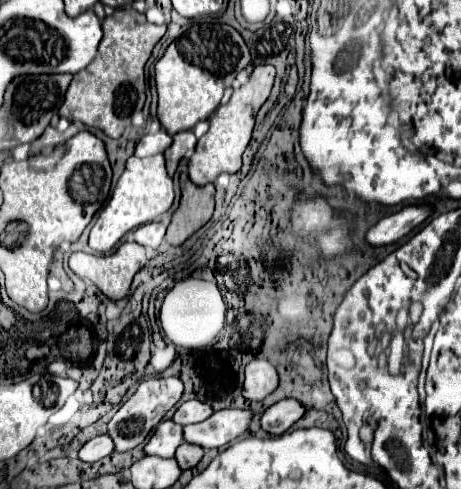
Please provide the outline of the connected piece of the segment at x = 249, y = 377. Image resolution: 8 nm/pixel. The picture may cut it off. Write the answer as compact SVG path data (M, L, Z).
M252 360L246 366L246 380L242 396L250 402L264 400L278 386L278 372L268 360Z

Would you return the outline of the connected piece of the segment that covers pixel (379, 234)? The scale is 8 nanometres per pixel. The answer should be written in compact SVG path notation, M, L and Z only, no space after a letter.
M428 204L404 206L400 212L394 212L394 214L382 218L374 228L370 228L370 232L366 234L366 240L372 246L392 244L392 242L404 238L406 234L410 234L426 218L430 218L432 212L434 212L434 208Z

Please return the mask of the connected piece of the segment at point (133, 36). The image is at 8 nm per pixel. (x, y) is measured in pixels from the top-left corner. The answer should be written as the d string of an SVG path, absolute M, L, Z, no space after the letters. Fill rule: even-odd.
M118 8L112 16L104 18L102 30L104 38L98 46L98 54L92 64L74 74L64 104L60 106L60 116L80 120L86 126L96 126L110 138L120 138L130 126L132 112L144 106L144 64L156 42L166 34L166 26L150 24L146 16L134 8Z

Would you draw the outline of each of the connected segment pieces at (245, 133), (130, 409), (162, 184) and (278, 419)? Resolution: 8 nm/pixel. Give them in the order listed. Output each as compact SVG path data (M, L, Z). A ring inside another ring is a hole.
M256 66L250 74L250 80L232 92L230 100L222 104L212 116L210 116L210 130L198 140L196 152L188 162L188 174L190 180L198 186L204 186L208 182L214 182L218 174L222 172L238 172L242 168L242 154L250 142L252 128L254 128L254 116L260 110L260 106L270 96L272 84L274 84L274 66Z
M176 376L168 378L148 378L140 382L138 390L126 400L126 404L114 414L114 418L108 422L108 434L116 442L118 452L126 452L146 440L146 436L156 428L156 424L164 418L164 414L180 400L184 390L184 384Z
M135 149L134 154L128 158L126 170L120 176L112 198L100 210L96 224L90 230L90 248L92 250L96 250L100 254L110 252L126 232L130 232L142 224L152 222L154 218L162 216L172 206L174 188L172 188L172 178L166 174L163 153L160 152L160 154L150 156L150 158L138 158Z
M280 400L266 408L266 412L260 418L260 426L264 432L272 436L284 434L296 420L304 416L306 408L298 400Z

